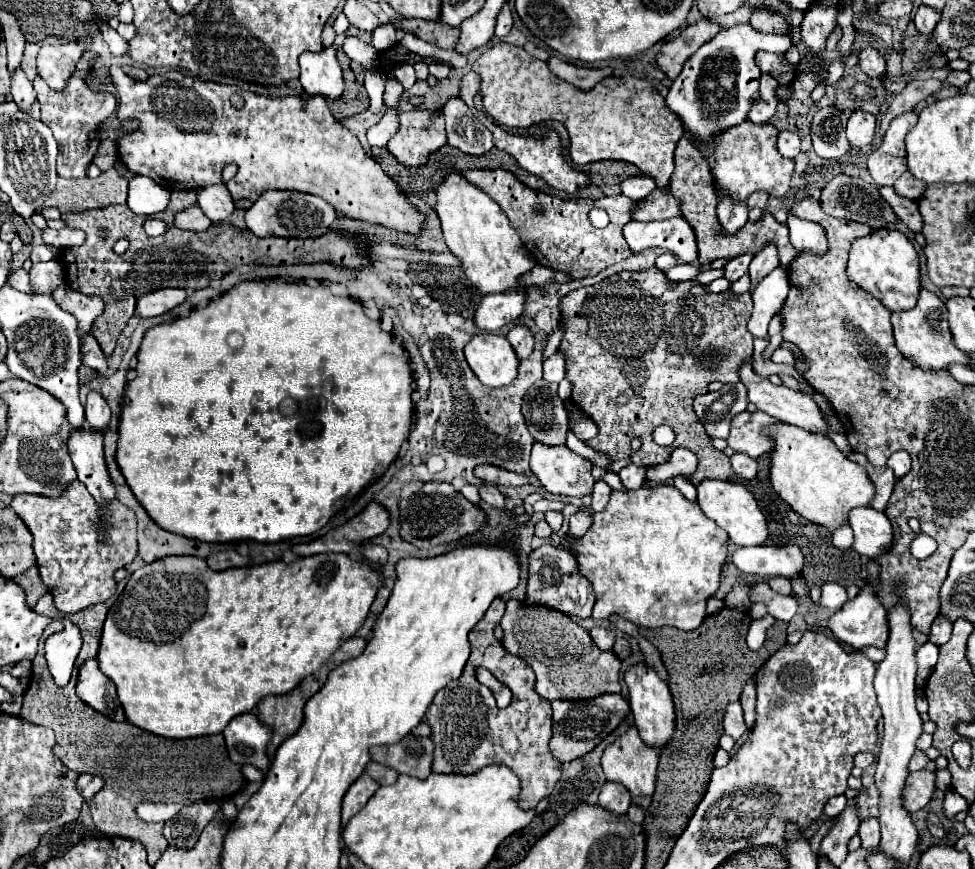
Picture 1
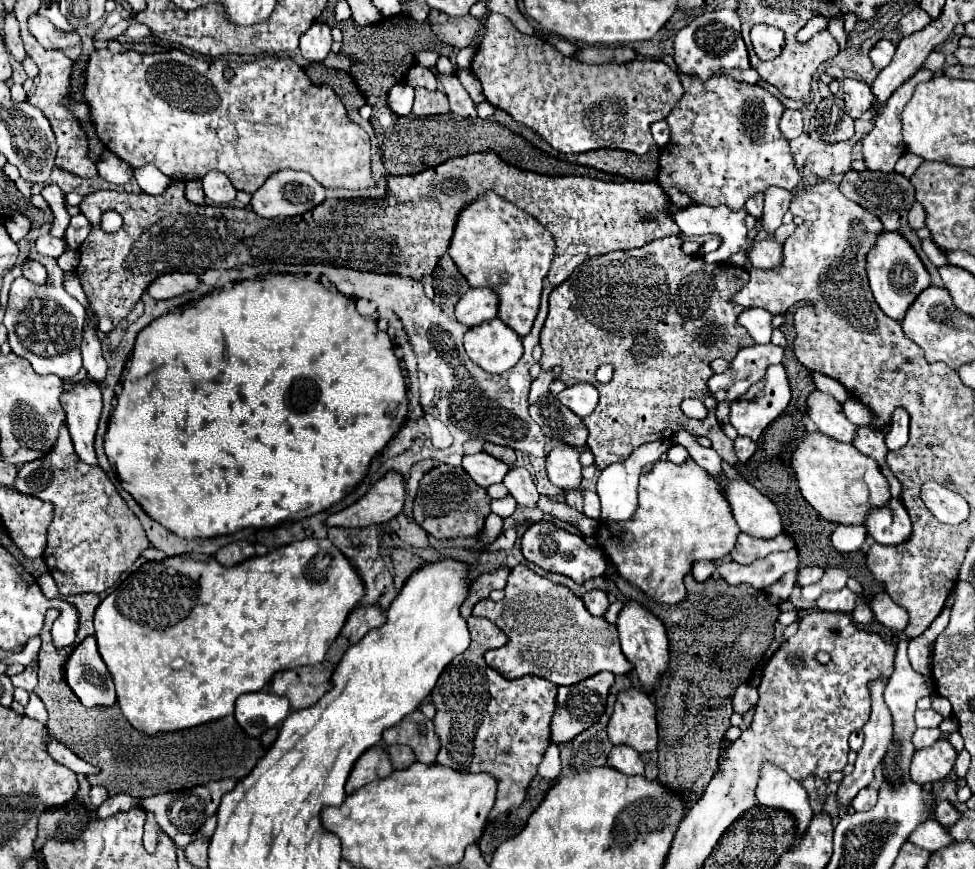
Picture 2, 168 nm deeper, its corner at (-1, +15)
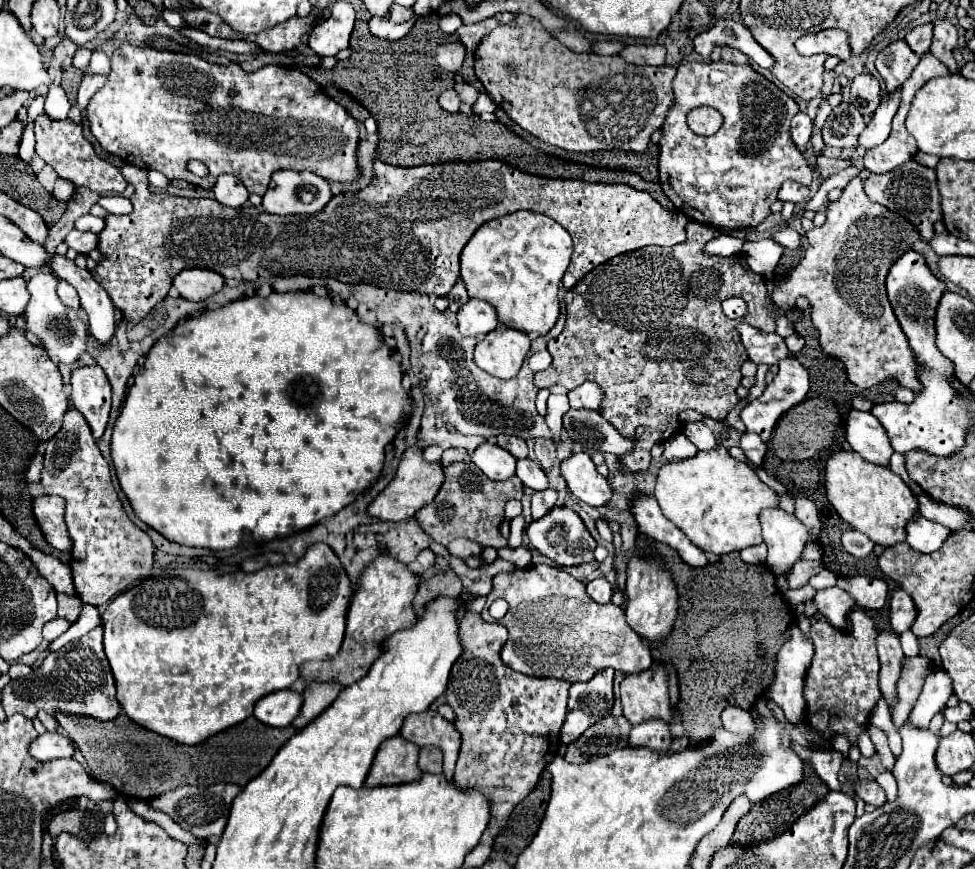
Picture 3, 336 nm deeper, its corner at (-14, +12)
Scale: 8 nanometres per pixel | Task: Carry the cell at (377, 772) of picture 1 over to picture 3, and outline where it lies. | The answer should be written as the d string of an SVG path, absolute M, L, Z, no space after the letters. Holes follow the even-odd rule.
M422 747L418 765L424 773L442 773L442 751L438 747Z

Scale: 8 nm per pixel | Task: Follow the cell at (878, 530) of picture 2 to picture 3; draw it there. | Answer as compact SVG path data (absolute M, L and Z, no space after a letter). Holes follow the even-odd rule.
M916 513L908 527L906 527L906 543L920 551L920 553L932 553L932 551L938 551L944 541L950 537L950 529L940 525L940 523L934 523L934 521L928 521L924 519L920 513Z

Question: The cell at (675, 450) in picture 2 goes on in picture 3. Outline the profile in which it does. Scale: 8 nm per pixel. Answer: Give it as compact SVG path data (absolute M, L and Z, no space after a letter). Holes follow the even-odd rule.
M678 433L678 435L674 435L670 441L664 443L664 453L662 453L662 457L664 457L666 461L680 461L680 459L688 459L688 457L696 455L696 451L698 451L696 445L694 445L686 435Z

